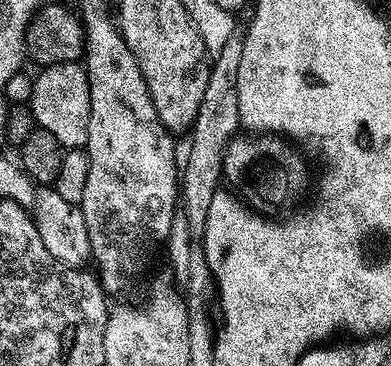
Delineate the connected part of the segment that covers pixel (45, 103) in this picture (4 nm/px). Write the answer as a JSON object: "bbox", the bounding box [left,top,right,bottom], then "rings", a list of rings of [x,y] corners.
{"bbox":[29,63,91,150],"rings":[[[82,63],[49,64],[35,80],[31,88],[29,107],[36,125],[42,131],[53,134],[57,138],[60,148],[70,150],[83,148],[87,142],[89,130],[89,114],[91,113],[91,99],[89,98],[89,82],[87,70]]]}

